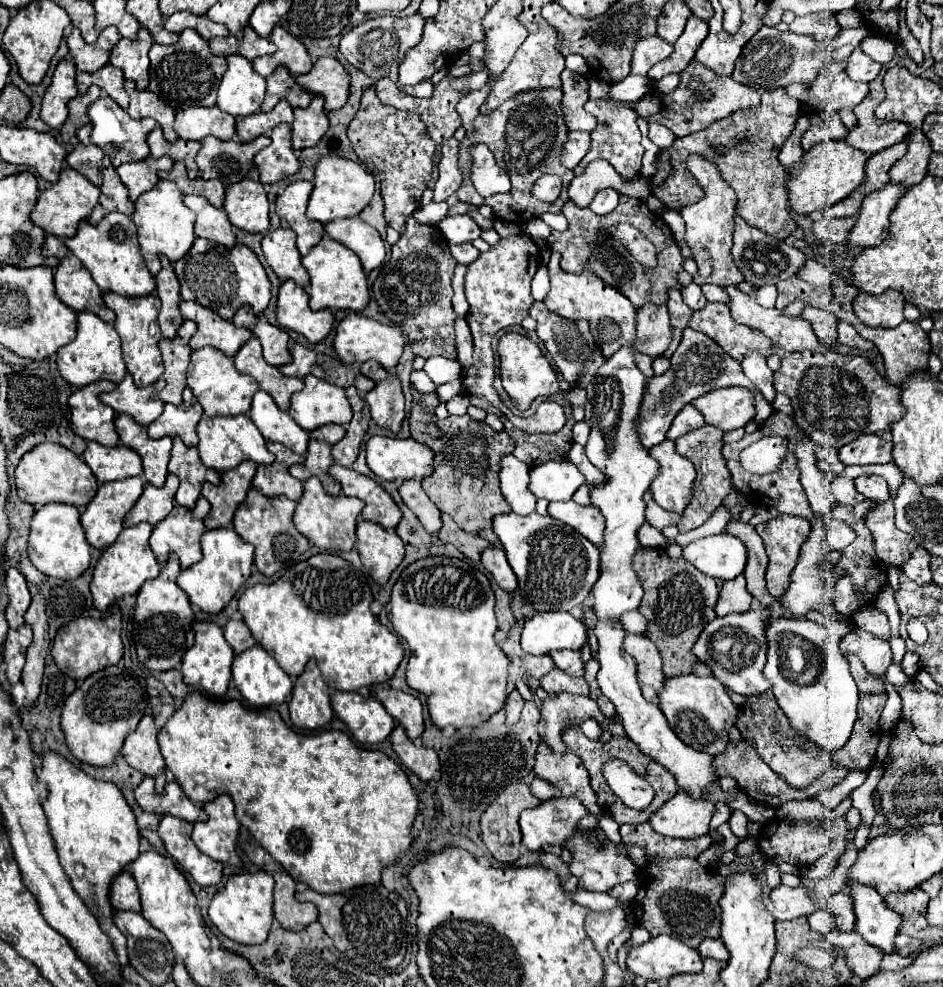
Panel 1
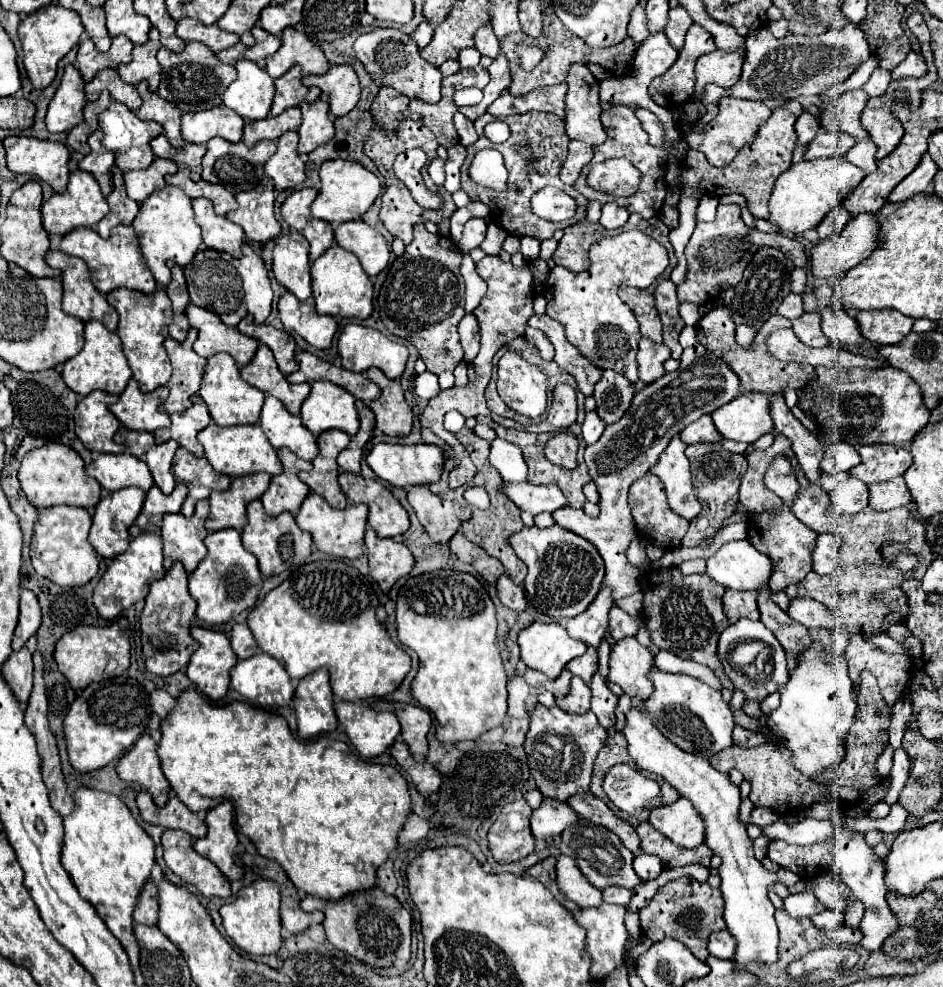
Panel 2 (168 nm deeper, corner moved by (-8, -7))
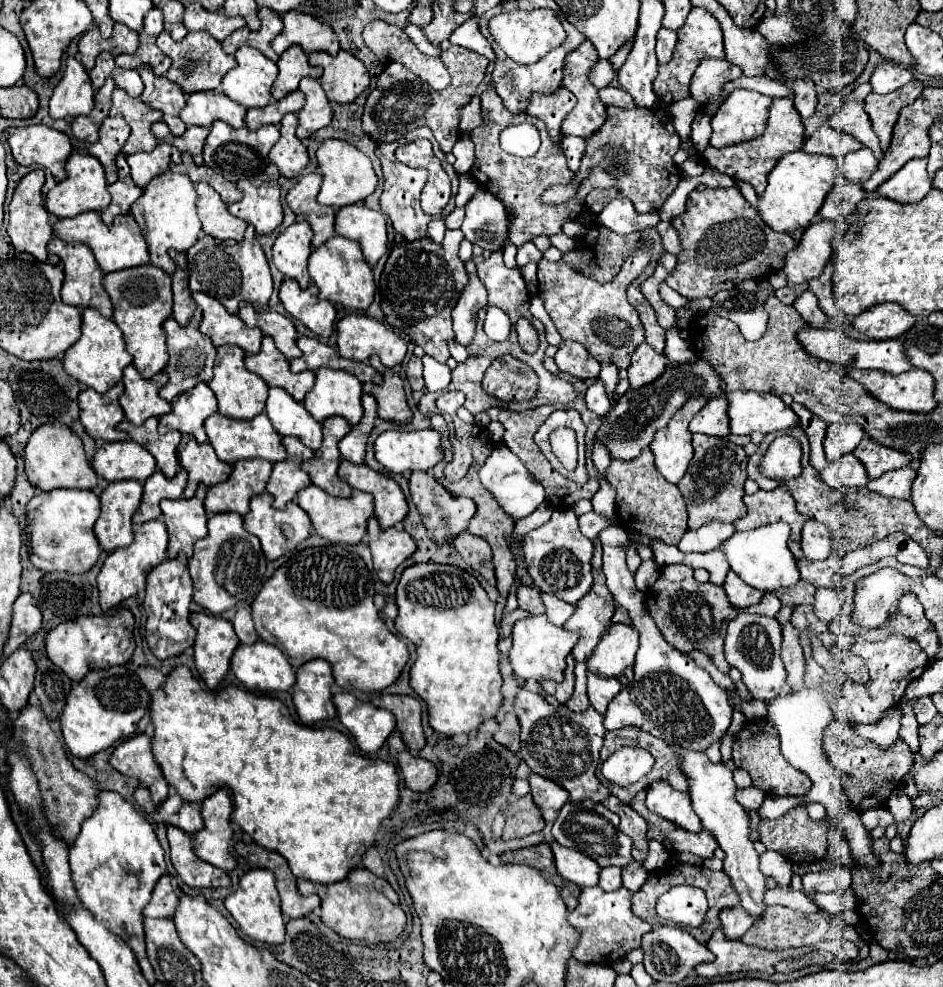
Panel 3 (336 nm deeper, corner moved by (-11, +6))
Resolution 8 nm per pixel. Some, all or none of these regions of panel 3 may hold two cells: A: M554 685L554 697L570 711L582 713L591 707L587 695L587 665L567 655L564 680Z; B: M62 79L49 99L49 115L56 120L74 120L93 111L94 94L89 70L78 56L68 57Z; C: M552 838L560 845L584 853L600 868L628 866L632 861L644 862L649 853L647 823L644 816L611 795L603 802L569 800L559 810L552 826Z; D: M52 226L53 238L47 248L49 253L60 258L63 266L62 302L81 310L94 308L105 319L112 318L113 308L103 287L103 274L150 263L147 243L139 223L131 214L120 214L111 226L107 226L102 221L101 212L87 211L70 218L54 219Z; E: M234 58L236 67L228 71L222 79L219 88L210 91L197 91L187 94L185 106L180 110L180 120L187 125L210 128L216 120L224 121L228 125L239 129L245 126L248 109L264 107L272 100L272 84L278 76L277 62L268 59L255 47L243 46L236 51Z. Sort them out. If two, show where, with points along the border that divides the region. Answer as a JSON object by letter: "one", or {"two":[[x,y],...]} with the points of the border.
{"A":{"two":[[576,662],[573,670],[573,690],[565,704]]},"B":"one","C":{"two":[[603,802],[607,808],[618,816],[618,827],[631,839],[631,856],[634,860]]},"D":{"two":[[53,236],[55,235],[62,240],[77,241],[85,244],[93,254],[102,274]]},"E":{"two":[[218,88],[233,100],[247,109]]}}

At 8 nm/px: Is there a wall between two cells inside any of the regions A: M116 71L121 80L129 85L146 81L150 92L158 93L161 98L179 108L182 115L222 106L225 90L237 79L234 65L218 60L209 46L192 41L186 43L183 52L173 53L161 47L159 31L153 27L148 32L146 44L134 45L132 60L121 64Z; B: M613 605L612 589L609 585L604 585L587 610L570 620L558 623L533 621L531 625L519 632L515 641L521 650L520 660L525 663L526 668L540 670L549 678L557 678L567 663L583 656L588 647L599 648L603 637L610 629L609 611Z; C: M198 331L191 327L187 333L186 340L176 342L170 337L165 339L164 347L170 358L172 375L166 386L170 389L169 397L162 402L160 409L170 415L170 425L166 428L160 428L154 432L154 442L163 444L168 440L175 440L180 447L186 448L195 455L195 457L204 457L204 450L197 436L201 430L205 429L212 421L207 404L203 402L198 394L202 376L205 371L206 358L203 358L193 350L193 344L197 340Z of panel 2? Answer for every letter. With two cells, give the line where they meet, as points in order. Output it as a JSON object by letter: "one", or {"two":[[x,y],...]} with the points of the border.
{"A":{"two":[[161,47],[155,54],[161,68],[157,92]]},"B":{"two":[[563,622],[563,626],[572,636],[581,639],[588,646]]},"C":{"two":[[197,394],[190,399],[191,403],[188,408],[170,415]]}}

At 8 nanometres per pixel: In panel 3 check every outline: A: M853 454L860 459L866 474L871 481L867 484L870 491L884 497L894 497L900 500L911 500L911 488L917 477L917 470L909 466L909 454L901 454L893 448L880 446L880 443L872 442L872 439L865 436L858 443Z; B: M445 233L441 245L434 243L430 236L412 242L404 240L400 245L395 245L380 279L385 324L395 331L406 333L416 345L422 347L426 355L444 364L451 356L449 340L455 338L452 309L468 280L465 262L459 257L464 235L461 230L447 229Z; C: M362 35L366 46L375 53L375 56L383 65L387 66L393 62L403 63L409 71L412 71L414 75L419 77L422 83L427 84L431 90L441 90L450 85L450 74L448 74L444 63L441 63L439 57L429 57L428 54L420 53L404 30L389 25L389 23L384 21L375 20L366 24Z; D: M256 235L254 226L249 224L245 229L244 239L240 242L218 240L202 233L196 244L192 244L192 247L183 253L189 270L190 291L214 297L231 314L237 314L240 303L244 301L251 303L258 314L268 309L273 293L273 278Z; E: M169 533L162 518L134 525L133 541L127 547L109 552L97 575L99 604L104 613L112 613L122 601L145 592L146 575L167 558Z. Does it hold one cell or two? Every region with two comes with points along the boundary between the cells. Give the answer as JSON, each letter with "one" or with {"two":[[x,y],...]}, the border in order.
{"A":{"two":[[908,466],[888,470],[871,480]]},"B":"one","C":"one","D":"one","E":"one"}

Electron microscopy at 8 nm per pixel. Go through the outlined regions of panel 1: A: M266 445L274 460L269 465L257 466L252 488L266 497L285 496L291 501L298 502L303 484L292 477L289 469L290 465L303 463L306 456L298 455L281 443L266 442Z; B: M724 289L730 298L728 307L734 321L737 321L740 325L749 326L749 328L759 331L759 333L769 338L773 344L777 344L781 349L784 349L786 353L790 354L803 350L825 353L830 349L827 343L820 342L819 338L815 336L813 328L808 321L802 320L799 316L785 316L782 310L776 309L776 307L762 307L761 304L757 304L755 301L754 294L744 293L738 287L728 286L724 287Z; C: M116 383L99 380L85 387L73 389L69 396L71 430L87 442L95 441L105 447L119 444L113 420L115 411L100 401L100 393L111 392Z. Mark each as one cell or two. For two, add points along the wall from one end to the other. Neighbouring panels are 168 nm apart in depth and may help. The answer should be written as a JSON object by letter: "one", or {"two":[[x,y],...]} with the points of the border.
{"A":"one","B":"one","C":"one"}

